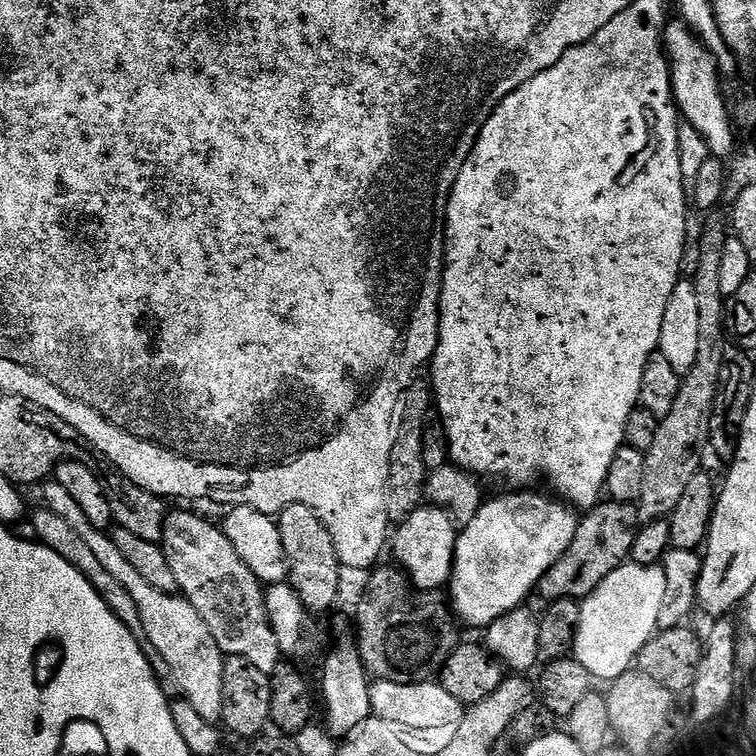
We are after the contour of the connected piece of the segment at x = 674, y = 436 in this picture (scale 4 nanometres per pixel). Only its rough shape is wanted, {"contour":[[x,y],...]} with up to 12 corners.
{"contour":[[712,224],[694,275],[698,358],[657,423],[638,501],[641,521],[671,517],[697,479],[726,353]]}

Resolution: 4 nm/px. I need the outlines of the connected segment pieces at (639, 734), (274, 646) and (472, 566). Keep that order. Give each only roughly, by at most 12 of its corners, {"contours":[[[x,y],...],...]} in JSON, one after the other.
{"contours":[[[636,670],[611,681],[615,739],[647,753],[669,727],[674,693]],[[169,511],[177,589],[225,657],[282,653],[260,579],[223,527]],[[536,491],[485,499],[459,529],[450,604],[484,630],[574,542]]]}

